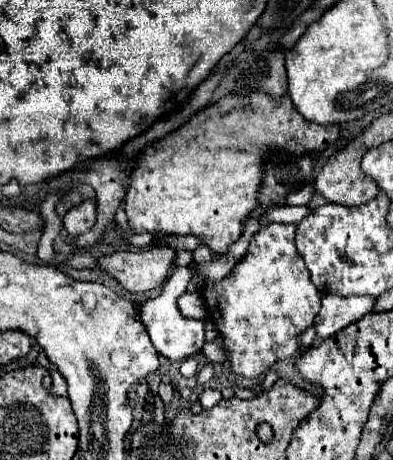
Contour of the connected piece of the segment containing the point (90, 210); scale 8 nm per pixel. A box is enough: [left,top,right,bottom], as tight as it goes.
[63,201,95,237]

